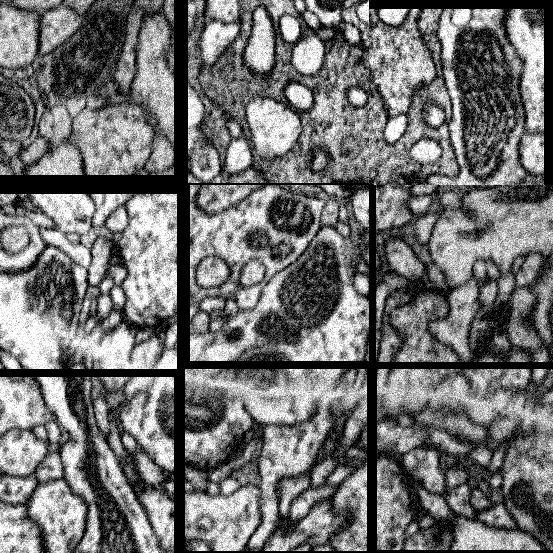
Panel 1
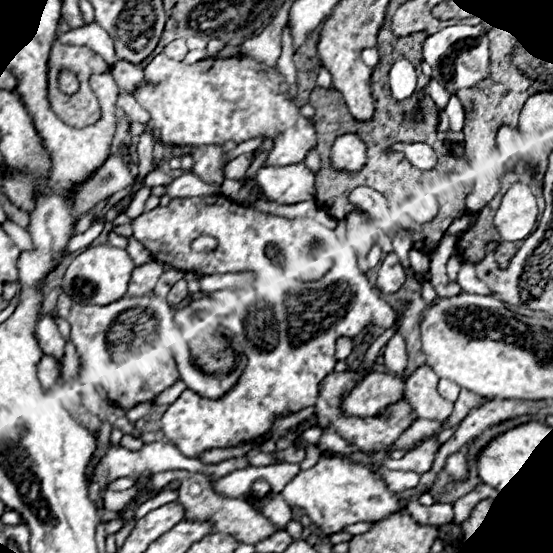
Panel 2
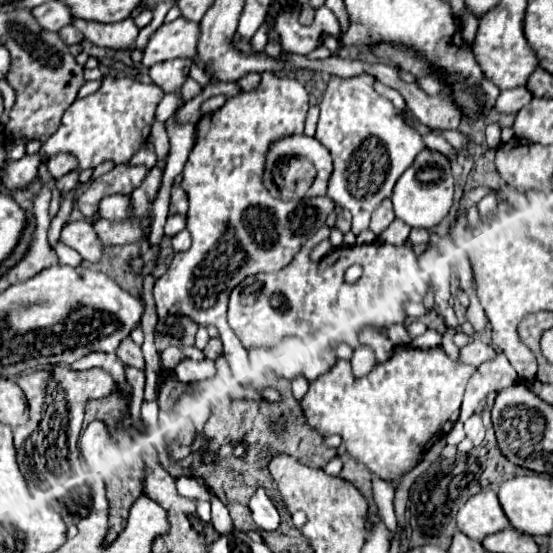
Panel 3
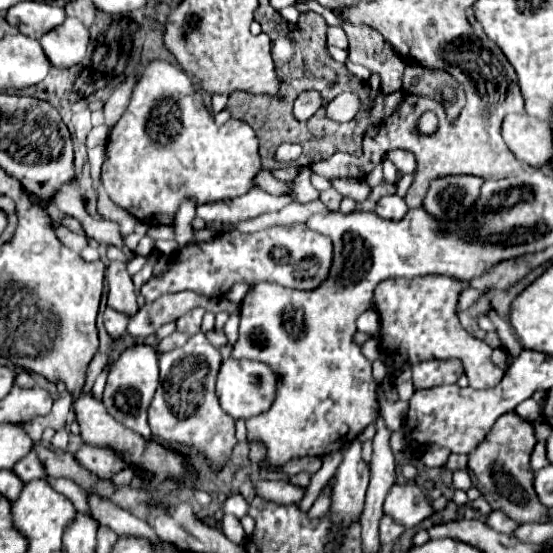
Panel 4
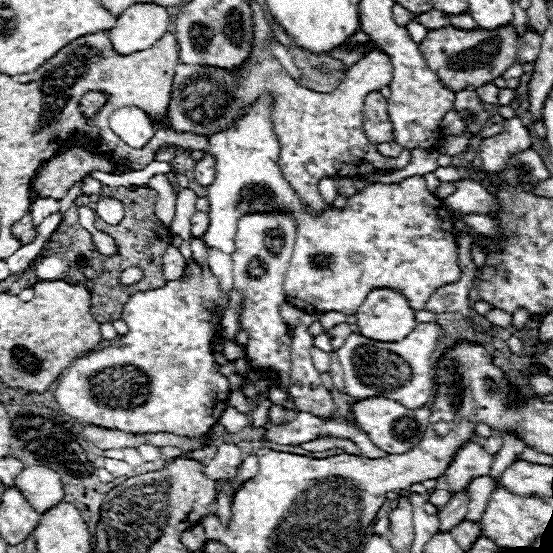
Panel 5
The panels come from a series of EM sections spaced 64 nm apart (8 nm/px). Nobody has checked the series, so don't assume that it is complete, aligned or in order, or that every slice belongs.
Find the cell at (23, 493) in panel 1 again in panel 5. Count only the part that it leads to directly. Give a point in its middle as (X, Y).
(484, 548)

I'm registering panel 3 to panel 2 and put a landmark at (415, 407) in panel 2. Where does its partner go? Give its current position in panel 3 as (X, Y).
(92, 228)

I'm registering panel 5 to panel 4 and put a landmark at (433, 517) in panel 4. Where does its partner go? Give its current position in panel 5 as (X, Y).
(519, 124)

